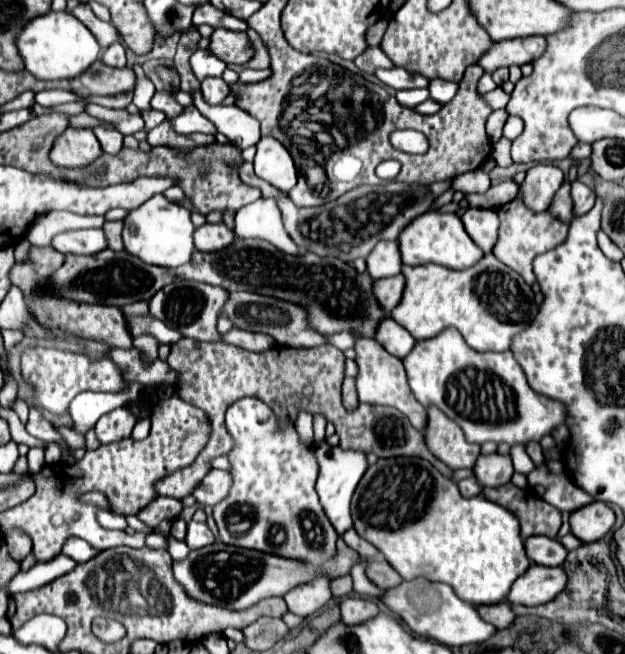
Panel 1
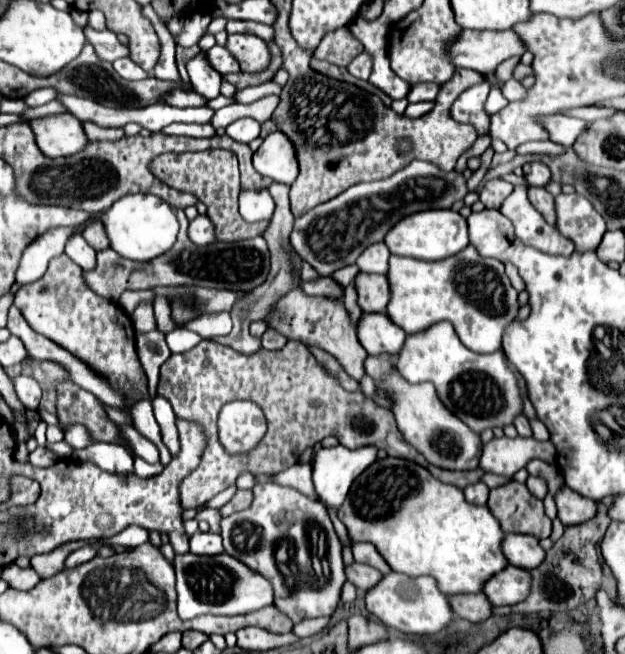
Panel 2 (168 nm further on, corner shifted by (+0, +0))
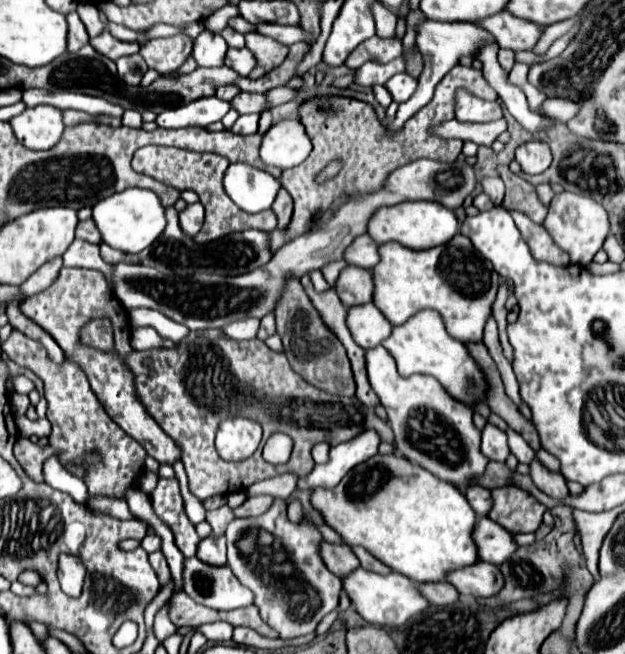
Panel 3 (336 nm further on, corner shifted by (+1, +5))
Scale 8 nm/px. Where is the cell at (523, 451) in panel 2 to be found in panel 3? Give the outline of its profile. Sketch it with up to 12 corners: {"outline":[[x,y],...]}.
{"outline":[[487,423],[481,453],[505,463],[511,455],[505,431]]}

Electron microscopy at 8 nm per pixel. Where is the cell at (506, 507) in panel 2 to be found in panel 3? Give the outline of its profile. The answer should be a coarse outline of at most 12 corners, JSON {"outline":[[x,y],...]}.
{"outline":[[491,489],[491,521],[533,533],[545,507],[527,491]]}

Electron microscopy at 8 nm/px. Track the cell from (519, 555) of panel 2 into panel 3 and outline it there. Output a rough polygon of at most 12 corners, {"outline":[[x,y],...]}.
{"outline":[[479,517],[479,559],[501,565],[519,549],[513,533]]}

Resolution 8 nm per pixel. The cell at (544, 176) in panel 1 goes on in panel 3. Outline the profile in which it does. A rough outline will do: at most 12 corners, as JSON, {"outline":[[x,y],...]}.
{"outline":[[541,141],[517,147],[523,173],[537,175],[551,165],[551,151]]}

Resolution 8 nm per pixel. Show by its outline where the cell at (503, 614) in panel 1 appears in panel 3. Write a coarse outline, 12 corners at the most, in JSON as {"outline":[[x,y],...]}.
{"outline":[[447,581],[419,589],[433,605],[453,605],[459,591]]}

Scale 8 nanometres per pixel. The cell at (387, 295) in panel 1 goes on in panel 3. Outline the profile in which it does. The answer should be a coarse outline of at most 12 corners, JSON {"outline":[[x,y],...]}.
{"outline":[[347,265],[335,289],[347,307],[371,303],[373,273]]}

